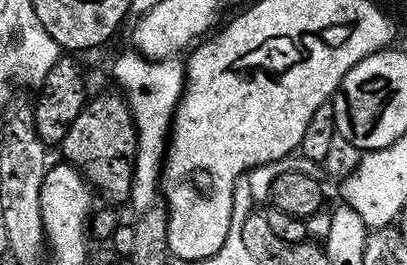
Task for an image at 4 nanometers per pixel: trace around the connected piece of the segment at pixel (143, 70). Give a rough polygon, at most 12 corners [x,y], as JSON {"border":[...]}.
{"border":[[181,59],[118,60],[138,157],[130,204],[155,207],[168,118],[186,92]]}

